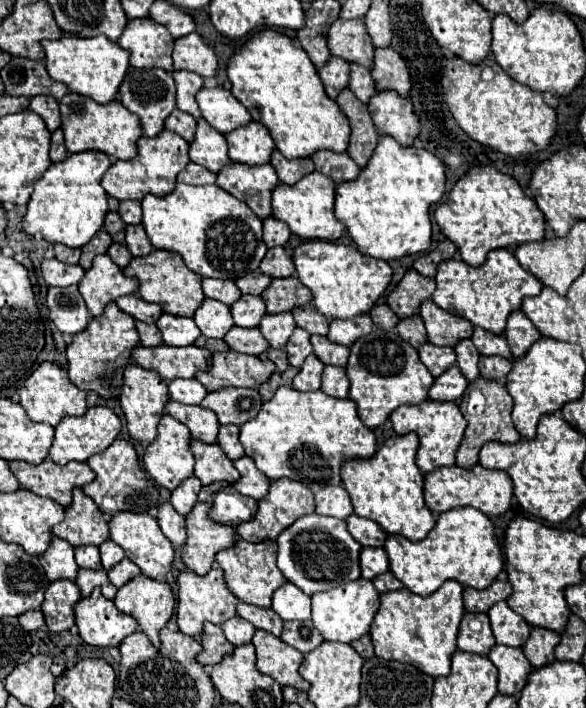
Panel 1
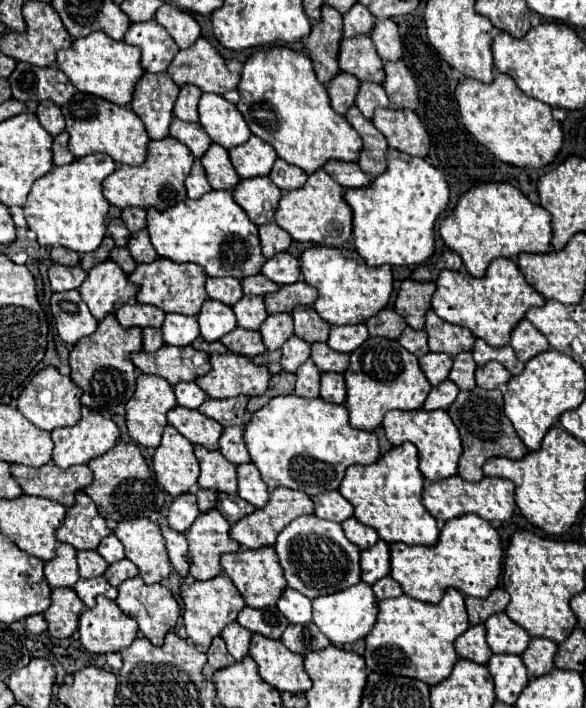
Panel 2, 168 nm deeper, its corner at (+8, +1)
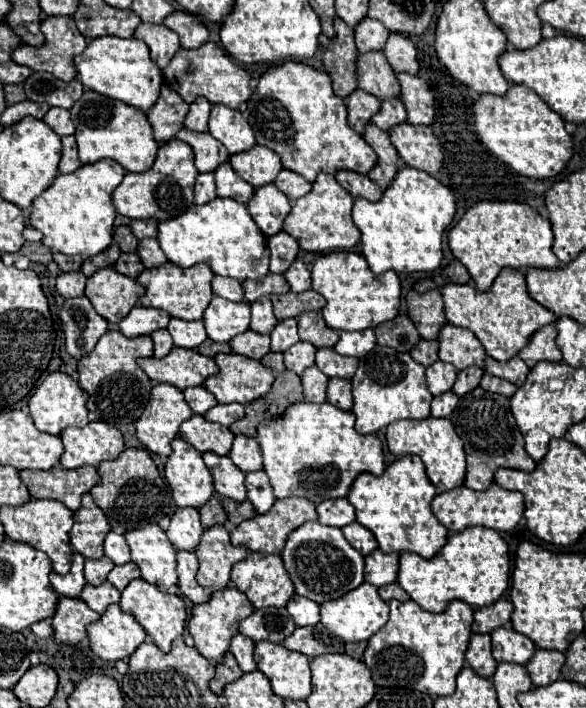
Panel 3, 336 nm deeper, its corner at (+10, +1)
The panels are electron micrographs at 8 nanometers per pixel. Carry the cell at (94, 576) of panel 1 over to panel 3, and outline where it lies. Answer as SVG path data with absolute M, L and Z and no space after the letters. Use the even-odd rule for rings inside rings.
M104 583L104 585L86 585L82 589L82 599L88 607L92 607L96 613L104 613L104 609L110 605L110 603L118 603L120 601L120 591L116 587L112 587L110 583Z

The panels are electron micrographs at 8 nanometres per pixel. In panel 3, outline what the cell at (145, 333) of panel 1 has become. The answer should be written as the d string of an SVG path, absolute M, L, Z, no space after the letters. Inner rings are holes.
M158 329L158 331L152 333L150 337L152 337L152 341L154 341L154 357L164 357L164 355L168 355L170 349L174 347L172 337L170 337L170 333L168 333L166 329Z

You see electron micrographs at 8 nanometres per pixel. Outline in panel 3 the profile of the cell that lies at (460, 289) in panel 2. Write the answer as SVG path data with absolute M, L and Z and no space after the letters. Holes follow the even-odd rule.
M510 267L500 271L500 275L486 293L478 291L472 283L448 283L440 287L440 293L448 323L472 331L484 345L486 353L496 361L508 361L526 345L534 331L538 331L542 325L556 321L556 315L552 311L544 309L528 295L524 273Z

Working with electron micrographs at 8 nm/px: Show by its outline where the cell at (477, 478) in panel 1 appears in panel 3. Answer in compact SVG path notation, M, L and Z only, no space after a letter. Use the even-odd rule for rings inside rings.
M492 483L484 491L472 491L472 489L462 485L462 487L456 487L452 491L444 491L444 493L436 495L432 499L432 511L450 533L462 531L462 529L472 527L472 525L490 527L496 531L512 531L516 527L516 523L522 519L524 497L522 497L522 493L500 489L500 485L496 485L496 483Z

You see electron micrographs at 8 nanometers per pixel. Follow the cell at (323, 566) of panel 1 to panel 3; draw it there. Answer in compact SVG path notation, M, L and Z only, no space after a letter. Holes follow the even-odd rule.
M318 521L304 523L288 535L280 555L296 593L312 601L324 603L338 599L364 583L364 557L344 539L342 531L336 527L328 527Z

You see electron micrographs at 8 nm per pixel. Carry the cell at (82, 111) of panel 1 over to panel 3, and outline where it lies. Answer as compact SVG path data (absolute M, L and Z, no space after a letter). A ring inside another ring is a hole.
M84 91L80 101L70 109L72 123L76 127L78 157L82 163L94 163L98 159L114 159L126 171L148 171L156 159L158 145L152 137L152 127L146 119L146 113L130 107L122 101L108 99L94 91Z

